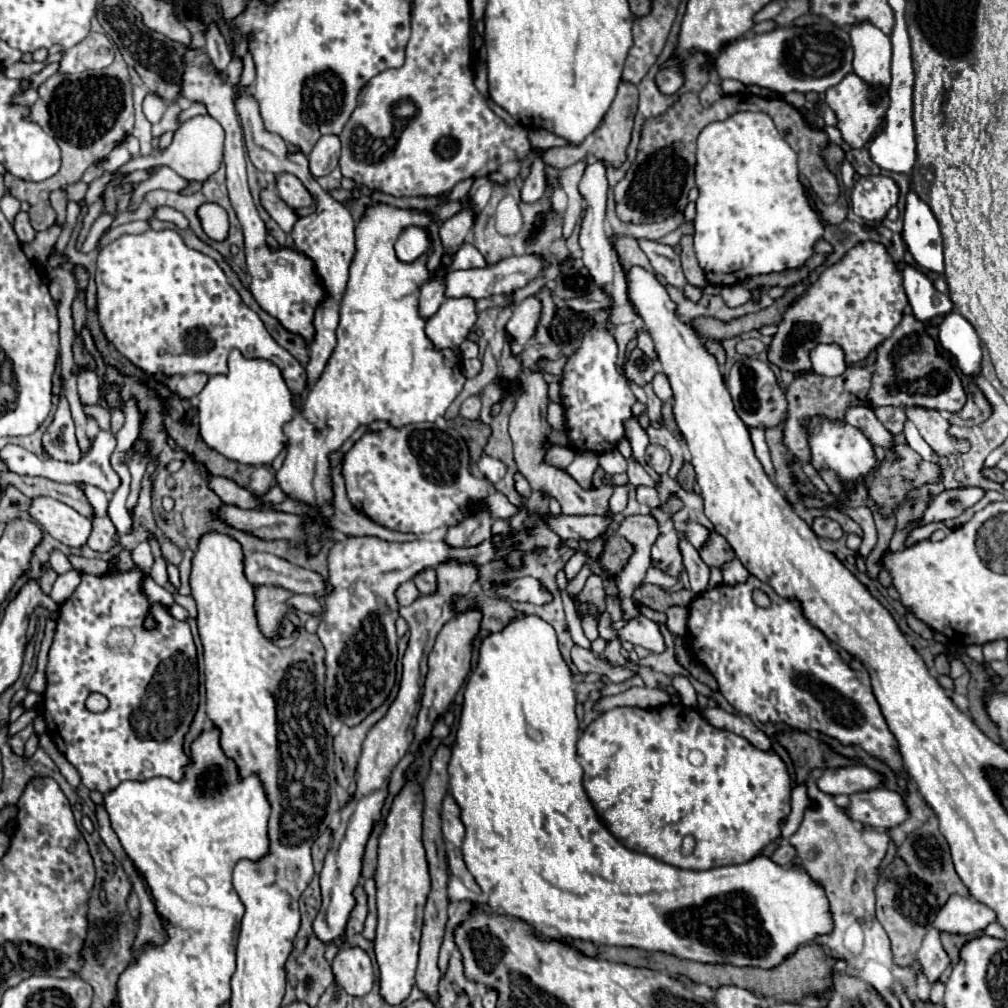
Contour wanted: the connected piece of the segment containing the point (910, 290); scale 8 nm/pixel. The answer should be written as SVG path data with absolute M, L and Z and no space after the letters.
M905 266L903 270L903 286L909 298L909 304L913 308L913 316L917 320L933 320L935 316L947 314L953 308L953 302L949 296L937 292L933 288L933 282L917 272L911 266Z

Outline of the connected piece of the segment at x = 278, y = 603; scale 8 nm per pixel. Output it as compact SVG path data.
M257 586L255 588L255 610L257 610L261 632L267 638L273 638L277 624L287 612L285 600L289 596L291 592L281 586Z

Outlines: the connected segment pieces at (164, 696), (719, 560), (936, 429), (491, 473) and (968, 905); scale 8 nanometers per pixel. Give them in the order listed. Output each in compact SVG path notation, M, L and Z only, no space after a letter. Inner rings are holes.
M137 570L127 574L83 574L73 596L61 604L55 638L49 650L47 690L43 700L43 718L47 734L57 744L59 752L79 770L83 786L89 790L109 792L123 780L149 780L167 776L179 780L189 758L183 754L183 734L195 716L199 702L197 684L197 654L187 622L175 620L161 604L149 604L141 594L143 574ZM153 616L157 626L145 628L145 618ZM93 692L109 698L109 708L103 714L87 712L85 700Z
M711 532L707 542L699 548L699 556L703 558L705 564L721 568L727 560L735 558L735 552L733 552L733 548L727 544L727 540L721 534Z
M911 408L907 410L909 420L917 426L925 442L933 448L935 454L939 456L951 456L951 454L963 454L969 452L971 446L967 440L959 440L951 436L949 432L949 420L941 416L937 410L925 410L925 408Z
M487 455L481 457L477 466L489 487L493 487L495 483L501 480L505 476L507 470L503 462Z
M953 894L935 918L935 928L949 934L971 934L985 930L995 922L995 912L975 898L963 898Z

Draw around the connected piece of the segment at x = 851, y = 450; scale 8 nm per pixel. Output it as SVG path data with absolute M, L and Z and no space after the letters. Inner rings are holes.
M823 420L823 428L819 432L811 432L809 438L809 448L811 448L811 464L817 470L833 470L837 474L837 480L847 492L855 492L855 488L867 484L869 472L877 468L877 456L875 456L875 446L871 440L855 426L847 424L845 420Z

